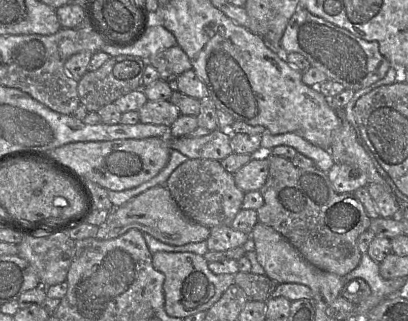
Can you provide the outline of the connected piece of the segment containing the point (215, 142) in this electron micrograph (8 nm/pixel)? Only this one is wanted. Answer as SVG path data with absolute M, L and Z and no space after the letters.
M216 129L198 138L190 136L172 138L170 148L179 151L189 159L221 161L233 153L230 135L229 130Z

